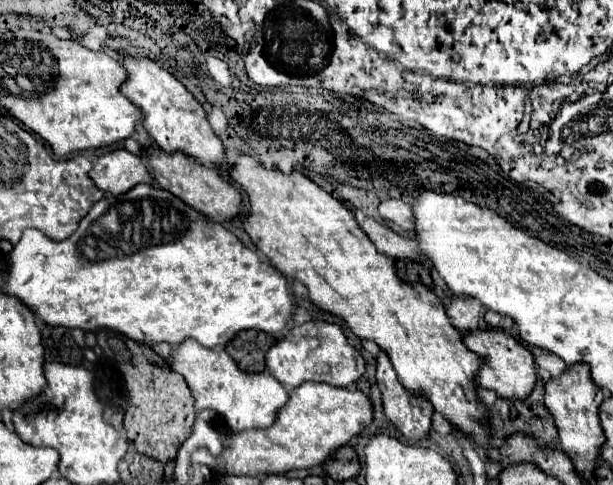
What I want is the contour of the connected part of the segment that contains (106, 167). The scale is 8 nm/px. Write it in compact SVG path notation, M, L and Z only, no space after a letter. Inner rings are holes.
M116 149L98 157L90 171L90 179L96 183L98 189L108 191L112 195L126 193L138 183L154 185L154 179L148 173L148 167L142 157L126 149Z

